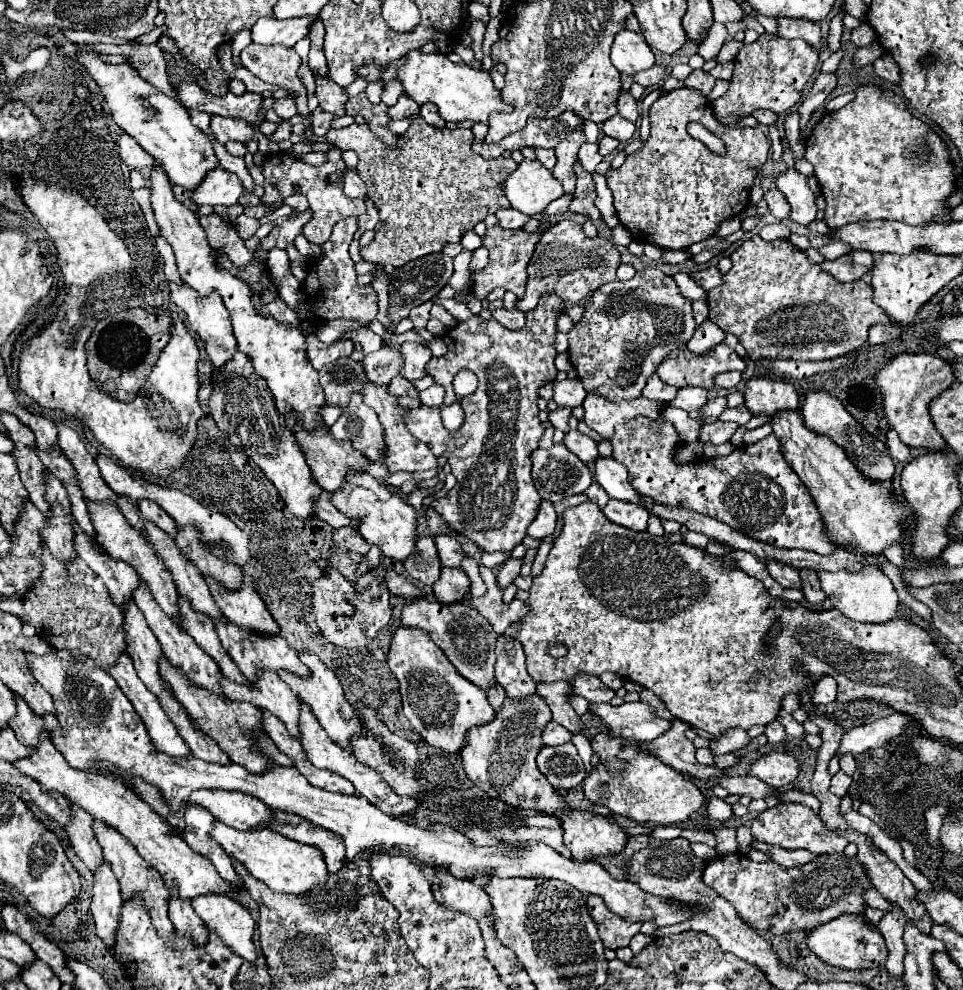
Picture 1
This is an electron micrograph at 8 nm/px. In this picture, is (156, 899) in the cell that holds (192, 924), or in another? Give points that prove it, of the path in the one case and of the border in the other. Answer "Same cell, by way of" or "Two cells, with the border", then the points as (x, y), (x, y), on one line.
Two cells, with the border (171, 893), (170, 901), (168, 902), (168, 916), (171, 920), (171, 923), (173, 923), (173, 925), (175, 926), (175, 933)

